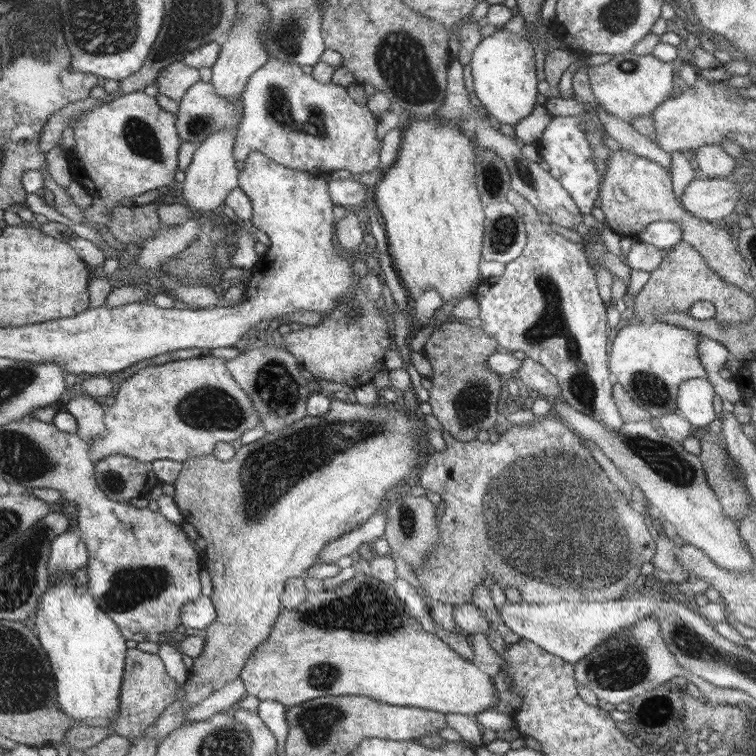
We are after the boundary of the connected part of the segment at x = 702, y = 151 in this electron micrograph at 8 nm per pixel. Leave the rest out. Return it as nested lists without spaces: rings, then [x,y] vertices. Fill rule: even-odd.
[[[711,143],[705,146],[700,146],[692,156],[697,162],[697,170],[699,175],[705,176],[708,179],[715,177],[731,176],[731,168],[733,168],[733,158],[727,156],[718,144]]]

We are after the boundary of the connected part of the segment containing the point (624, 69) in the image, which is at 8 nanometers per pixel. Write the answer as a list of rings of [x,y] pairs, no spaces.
[[[631,52],[615,55],[606,64],[587,68],[587,77],[598,107],[630,124],[634,116],[651,114],[669,98],[673,64],[660,62],[651,54],[637,55]]]

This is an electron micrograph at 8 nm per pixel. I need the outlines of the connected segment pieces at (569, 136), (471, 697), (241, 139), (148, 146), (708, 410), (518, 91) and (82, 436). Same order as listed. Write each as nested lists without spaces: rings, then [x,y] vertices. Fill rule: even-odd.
[[[552,116],[542,130],[542,135],[536,145],[540,158],[549,166],[549,173],[558,179],[563,190],[566,190],[567,194],[574,199],[579,212],[582,212],[582,215],[590,215],[591,208],[595,205],[595,198],[597,198],[599,174],[596,171],[596,158],[589,149],[585,130],[581,130],[578,117]]]
[[[355,572],[352,579],[342,582],[338,587],[331,590],[327,589],[317,593],[307,592],[305,598],[297,606],[290,609],[282,609],[266,640],[254,650],[246,664],[243,665],[240,676],[241,682],[243,682],[243,689],[245,689],[247,695],[255,696],[259,701],[275,701],[285,707],[327,695],[357,695],[368,696],[376,701],[385,702],[389,706],[419,707],[420,709],[437,711],[441,714],[453,713],[474,716],[477,712],[492,708],[496,703],[493,696],[495,694],[494,687],[491,678],[486,673],[479,671],[472,662],[459,658],[459,655],[451,650],[442,639],[437,638],[435,634],[432,635],[423,631],[421,625],[409,616],[403,601],[395,595],[391,584],[379,582],[370,576],[364,576],[362,572]]]
[[[274,58],[261,66],[247,80],[241,96],[242,113],[236,126],[237,140],[234,142],[234,160],[243,161],[251,152],[257,151],[287,169],[305,171],[325,176],[333,170],[347,170],[350,174],[363,174],[377,168],[379,163],[379,140],[375,138],[375,116],[366,105],[359,106],[345,87],[335,86],[331,81],[322,83],[311,74],[304,74],[294,63],[283,63]]]
[[[143,91],[131,92],[116,97],[107,104],[101,104],[84,115],[81,115],[72,128],[75,144],[69,151],[71,167],[79,172],[79,179],[75,181],[86,188],[92,198],[91,204],[82,210],[83,219],[91,224],[107,227],[109,223],[109,210],[119,207],[121,200],[139,196],[143,192],[167,186],[173,180],[173,174],[178,167],[177,133],[173,124],[173,116],[169,112],[163,112],[153,97],[145,95]]]
[[[690,379],[683,381],[678,388],[677,396],[677,412],[684,418],[689,425],[707,426],[713,421],[714,406],[711,402],[715,402],[713,398],[713,390],[711,390],[710,382],[705,379]]]
[[[505,28],[497,29],[493,34],[482,38],[474,48],[471,61],[471,78],[475,96],[491,115],[495,124],[514,126],[521,118],[528,116],[535,106],[535,64],[531,44],[515,36]]]
[[[80,391],[70,393],[60,403],[63,410],[74,416],[75,423],[78,424],[77,437],[86,444],[105,431],[102,406],[97,403],[98,400]]]

